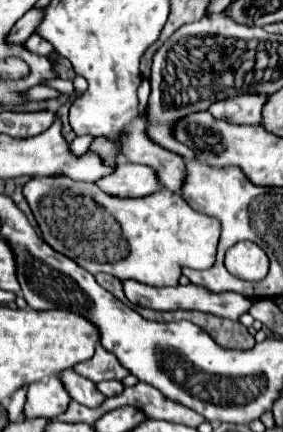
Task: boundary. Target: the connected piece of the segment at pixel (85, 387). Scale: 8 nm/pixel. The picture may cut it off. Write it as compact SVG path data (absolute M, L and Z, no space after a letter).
M67 369L67 371L61 371L61 373L59 373L59 379L63 381L69 397L75 399L75 401L81 403L81 405L97 407L97 405L101 405L103 399L105 399L105 397L95 389L95 383L87 381L85 377L77 375L75 371L69 371L69 369Z

